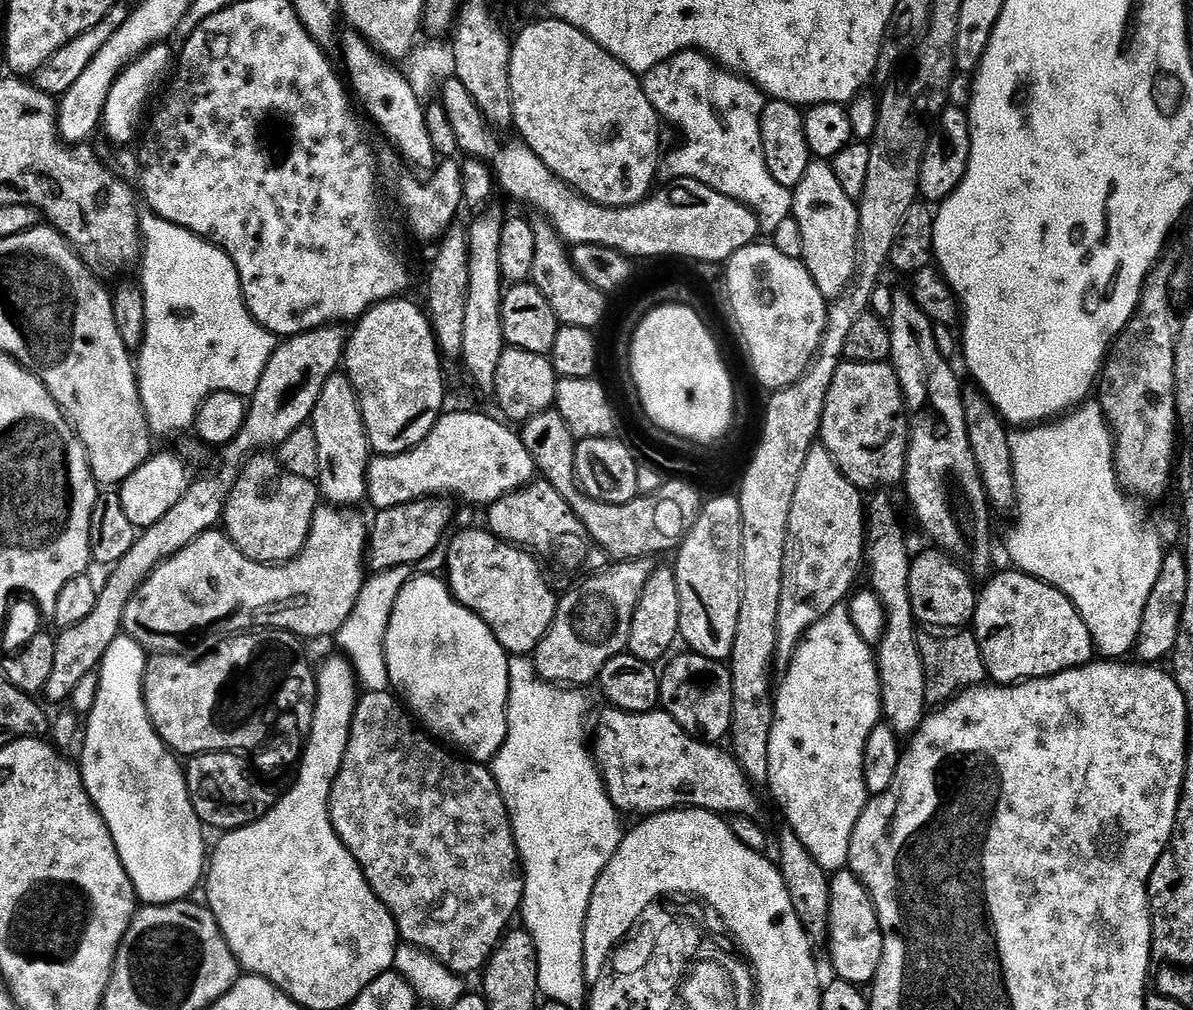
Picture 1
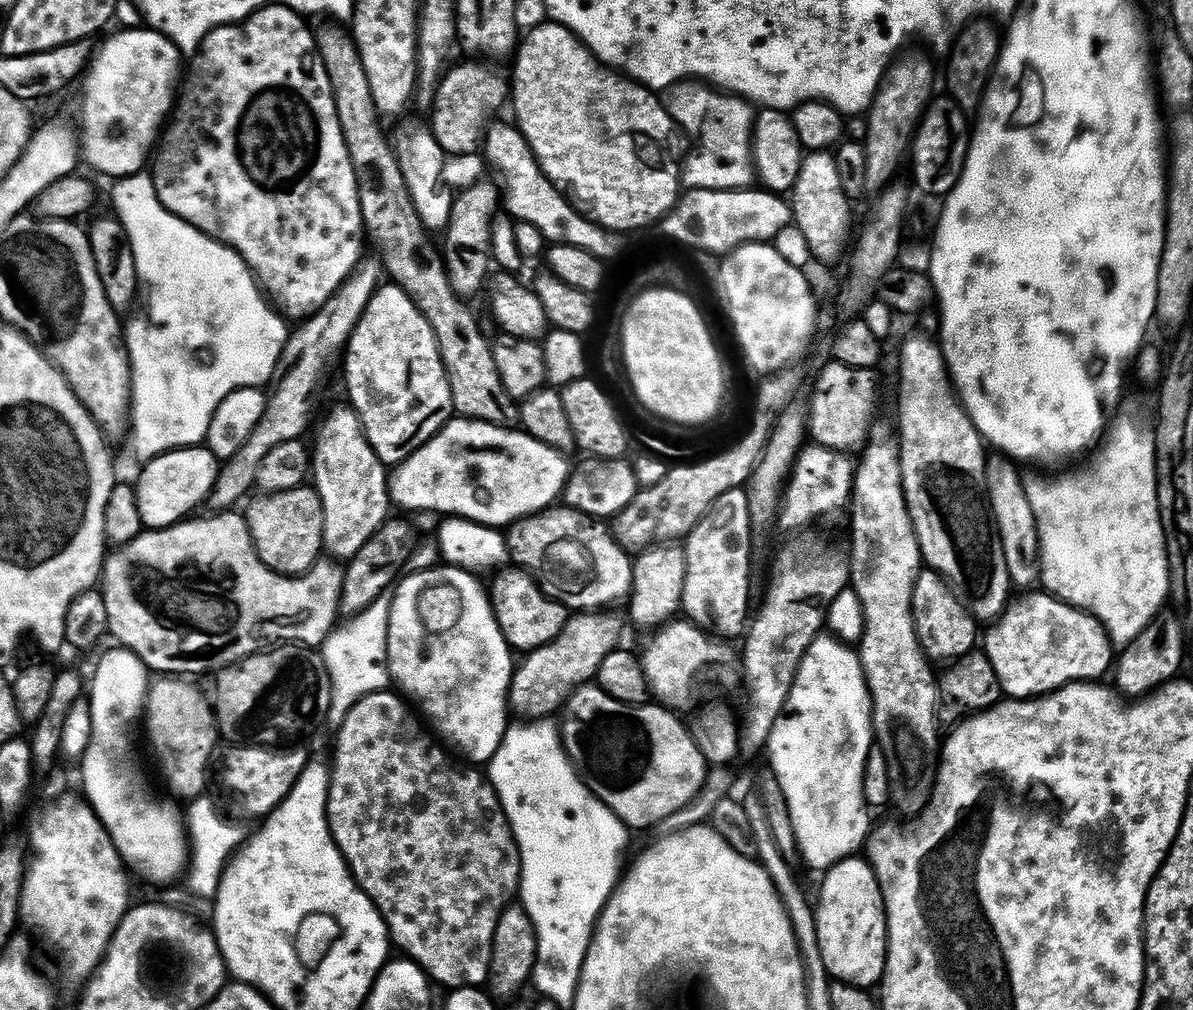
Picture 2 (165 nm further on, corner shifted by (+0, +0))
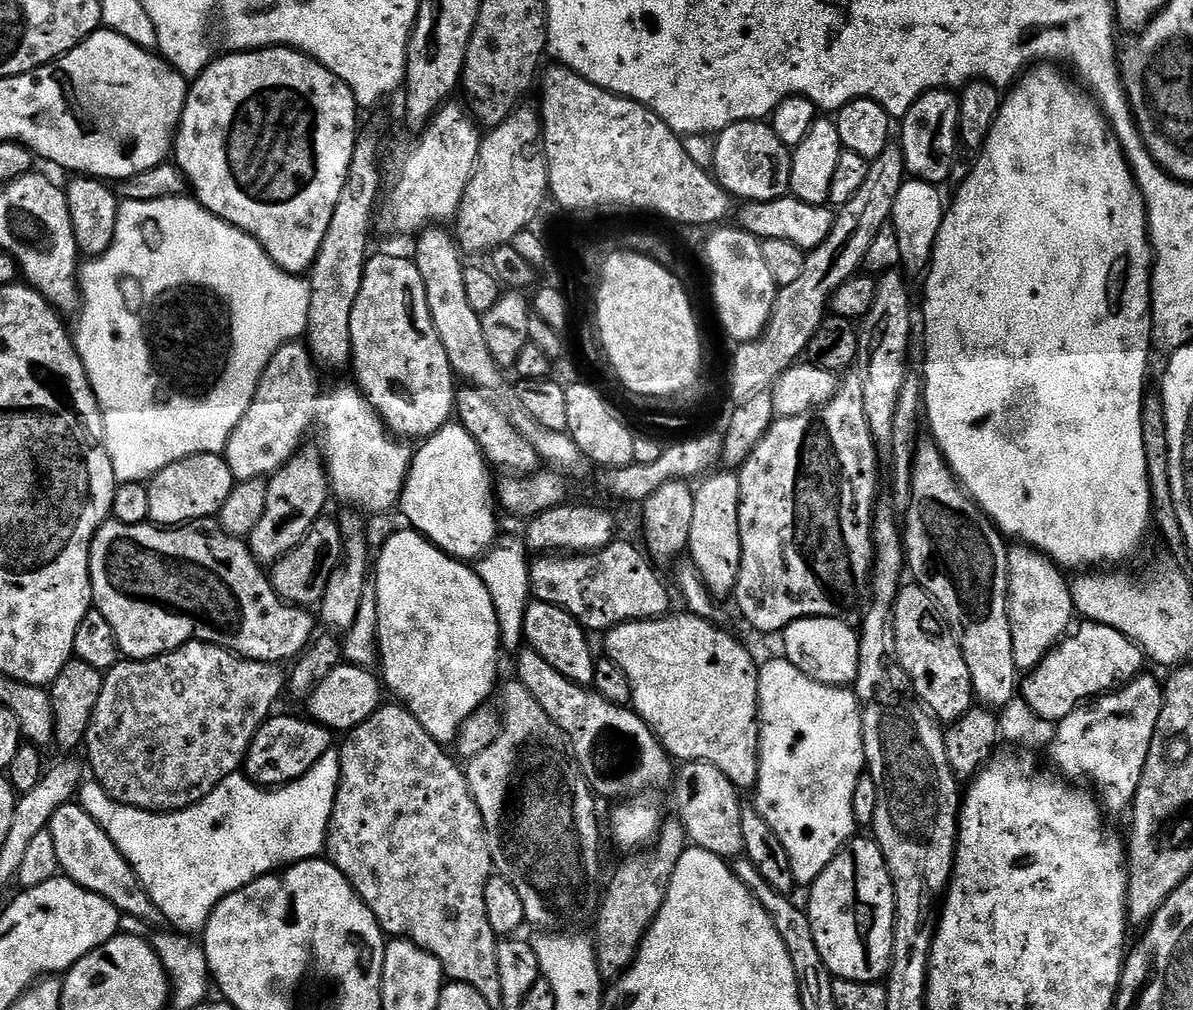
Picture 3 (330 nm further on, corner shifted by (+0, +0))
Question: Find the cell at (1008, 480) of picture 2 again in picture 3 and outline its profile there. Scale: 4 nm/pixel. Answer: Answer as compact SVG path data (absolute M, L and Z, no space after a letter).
M1021 543L1009 547L1008 617L1014 662L1021 673L1027 674L1039 666L1073 627L1072 586L1069 577L1063 575L1067 576L1060 565L1035 548Z

